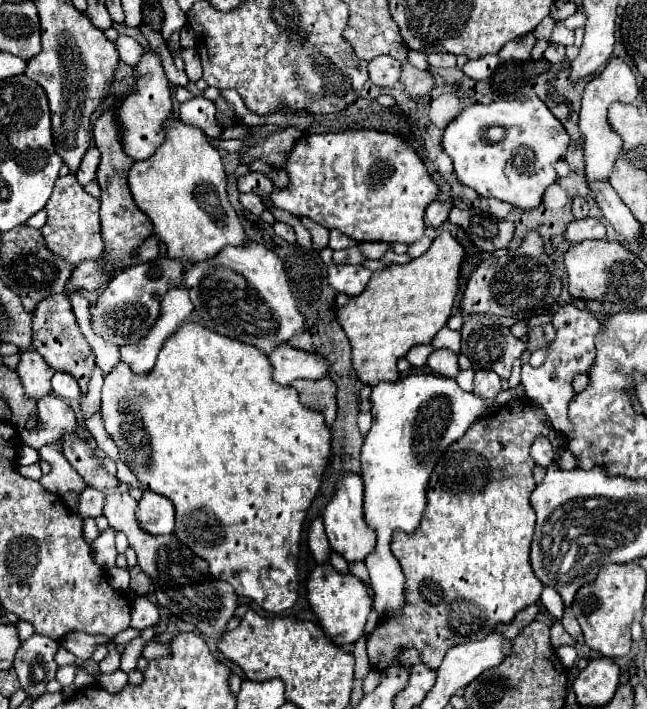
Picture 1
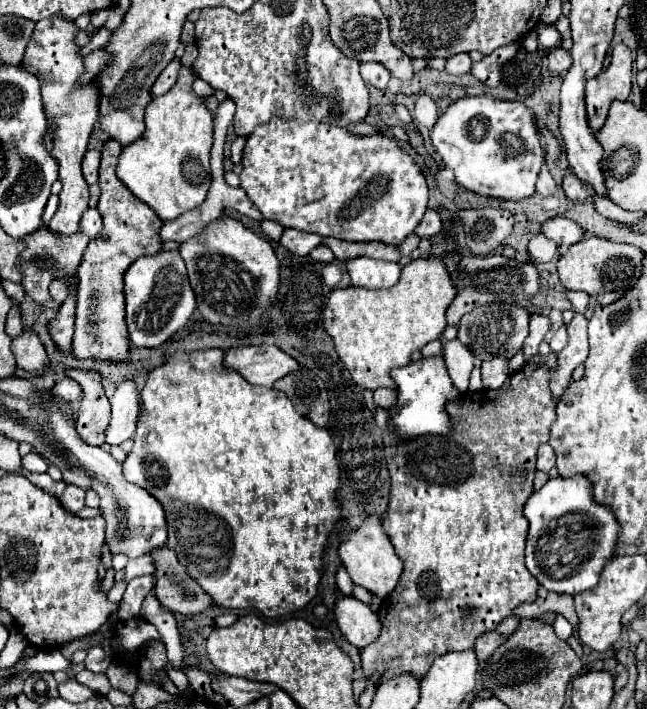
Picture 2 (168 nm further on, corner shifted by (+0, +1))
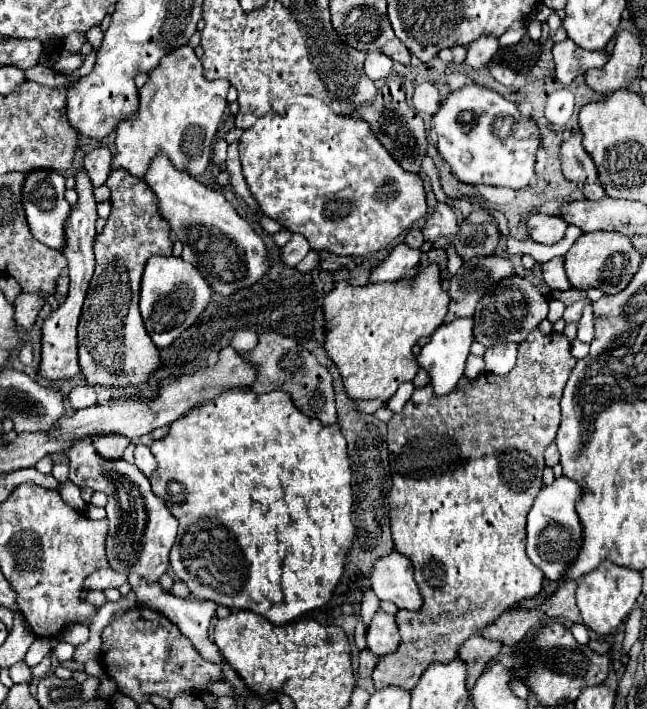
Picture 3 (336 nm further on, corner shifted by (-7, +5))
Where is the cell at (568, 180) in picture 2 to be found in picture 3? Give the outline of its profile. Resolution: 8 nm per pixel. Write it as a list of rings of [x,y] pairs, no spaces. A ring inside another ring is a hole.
[[[572,132],[560,150],[562,172],[570,182],[584,186],[588,182],[596,182],[596,166],[592,166],[592,158],[588,158],[586,150],[582,148],[582,134]]]

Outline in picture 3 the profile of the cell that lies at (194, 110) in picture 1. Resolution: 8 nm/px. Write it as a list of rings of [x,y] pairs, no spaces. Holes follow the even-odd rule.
[[[152,256],[142,276],[140,312],[154,344],[160,348],[168,348],[204,312],[204,308],[210,302],[210,294],[212,294],[212,288],[192,264],[176,256],[168,256],[168,258]]]

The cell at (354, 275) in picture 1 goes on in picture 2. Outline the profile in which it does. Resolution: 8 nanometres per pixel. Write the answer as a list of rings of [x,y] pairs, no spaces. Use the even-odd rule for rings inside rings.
[[[371,258],[345,260],[345,270],[351,278],[351,286],[361,286],[367,290],[391,288],[401,274],[401,266],[397,262],[377,262]]]

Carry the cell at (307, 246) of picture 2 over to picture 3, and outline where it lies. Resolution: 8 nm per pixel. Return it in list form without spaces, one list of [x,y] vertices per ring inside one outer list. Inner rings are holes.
[[[292,234],[288,244],[280,250],[280,260],[282,260],[282,264],[288,264],[288,266],[294,268],[308,252],[310,252],[308,240],[300,234]]]

